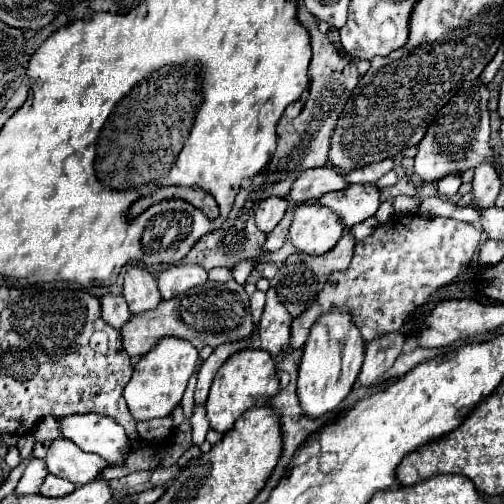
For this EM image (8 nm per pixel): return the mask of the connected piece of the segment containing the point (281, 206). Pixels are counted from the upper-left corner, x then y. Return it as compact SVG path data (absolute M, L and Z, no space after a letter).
M269 196L267 200L261 202L257 214L255 214L255 224L261 232L269 234L285 216L289 202L285 198L277 198L277 196Z

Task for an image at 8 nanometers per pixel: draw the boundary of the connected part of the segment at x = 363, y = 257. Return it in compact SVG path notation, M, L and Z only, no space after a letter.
M395 216L395 220L381 224L369 238L357 242L351 266L345 272L333 272L317 302L307 312L293 318L289 348L301 348L315 320L335 308L353 316L365 344L387 334L387 330L399 330L407 314L423 306L437 290L453 284L469 270L479 246L479 236L473 224L453 218Z

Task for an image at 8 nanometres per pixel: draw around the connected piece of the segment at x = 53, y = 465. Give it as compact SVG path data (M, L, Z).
M55 438L51 442L45 464L51 474L59 478L67 478L75 486L89 482L93 476L97 476L101 468L107 466L107 462L101 456L83 452L71 440L65 438Z

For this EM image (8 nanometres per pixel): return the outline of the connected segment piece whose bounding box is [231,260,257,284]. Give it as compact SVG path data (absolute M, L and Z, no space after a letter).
M247 260L247 262L239 262L231 272L233 272L233 278L239 282L239 284L245 284L245 280L247 280L247 276L253 272L253 268L255 268L255 264L257 262L253 262L253 260Z

